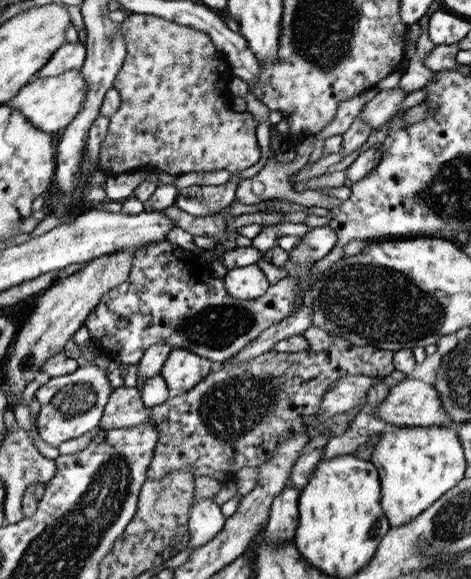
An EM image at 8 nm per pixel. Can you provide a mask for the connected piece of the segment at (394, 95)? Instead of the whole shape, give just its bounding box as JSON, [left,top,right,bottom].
[360,88,408,130]

